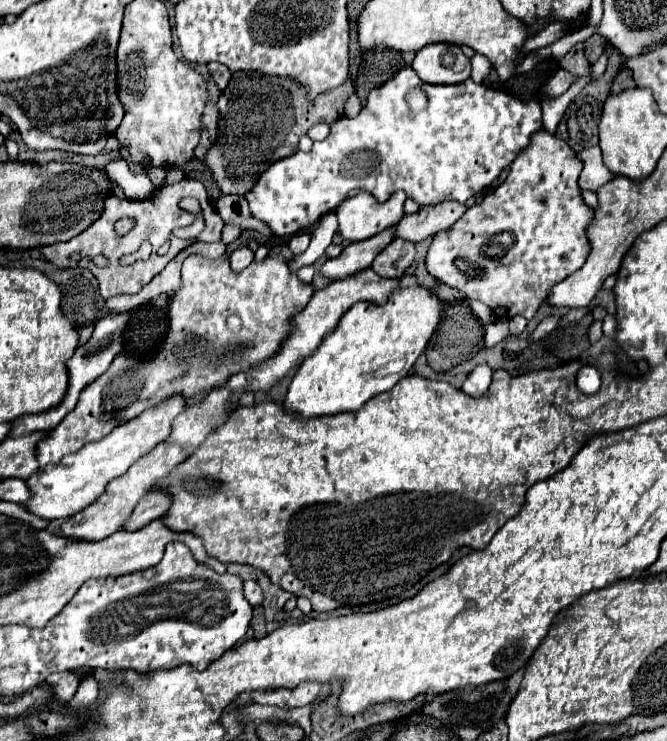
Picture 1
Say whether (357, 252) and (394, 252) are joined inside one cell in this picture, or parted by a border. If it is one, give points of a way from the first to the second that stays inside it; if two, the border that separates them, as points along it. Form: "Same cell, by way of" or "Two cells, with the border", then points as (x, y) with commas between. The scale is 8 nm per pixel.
Two cells, with the border (371, 268), (375, 257), (389, 243), (392, 243), (396, 237)

